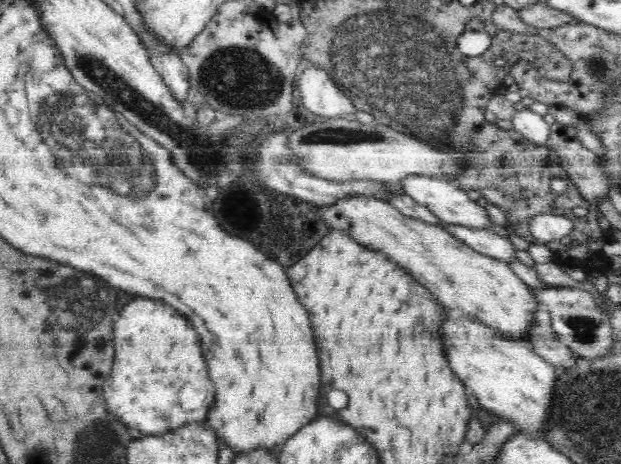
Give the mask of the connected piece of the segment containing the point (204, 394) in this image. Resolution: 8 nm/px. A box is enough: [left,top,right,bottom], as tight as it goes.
[103,297,215,434]

